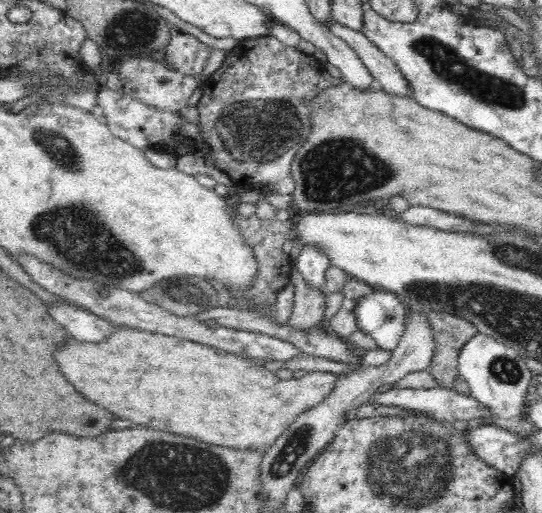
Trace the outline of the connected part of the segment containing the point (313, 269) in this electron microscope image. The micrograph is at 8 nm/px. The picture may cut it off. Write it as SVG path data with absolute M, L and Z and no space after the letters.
M317 244L303 245L296 267L312 287L325 292L326 272L332 267L332 260Z

